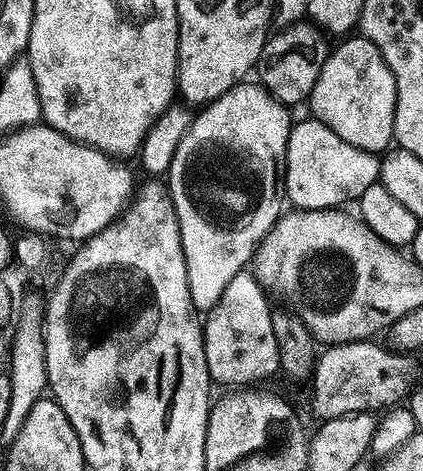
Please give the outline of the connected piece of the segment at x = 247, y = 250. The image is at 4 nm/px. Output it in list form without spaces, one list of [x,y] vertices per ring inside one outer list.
[[[255,82],[240,83],[200,112],[203,113],[199,120],[190,121],[173,154],[171,167],[165,173],[165,187],[181,230],[191,307],[196,313],[207,314],[225,294],[225,286],[248,267],[265,234],[280,218],[281,161],[287,152],[293,122],[287,117],[288,109]]]

